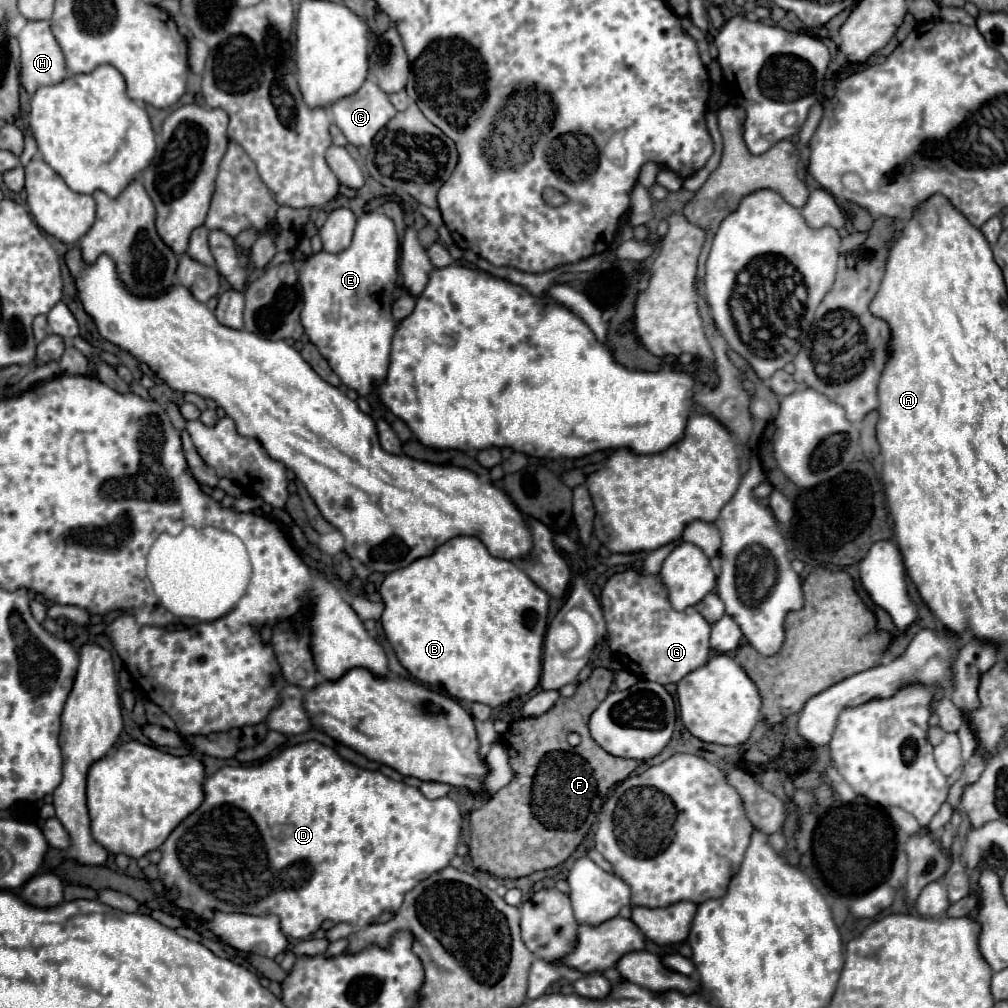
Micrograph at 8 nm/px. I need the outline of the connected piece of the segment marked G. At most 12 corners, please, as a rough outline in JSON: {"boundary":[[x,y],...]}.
{"boundary":[[659,575],[603,587],[615,659],[679,683],[707,663],[709,623],[675,611]]}

